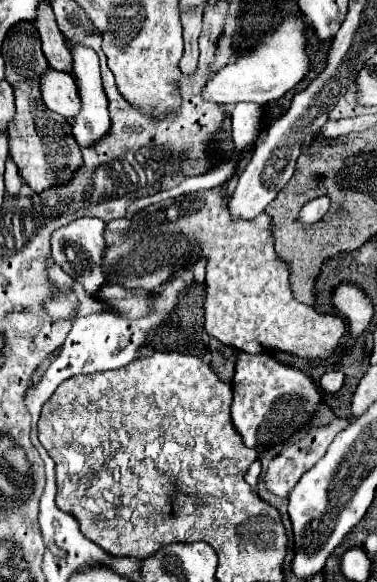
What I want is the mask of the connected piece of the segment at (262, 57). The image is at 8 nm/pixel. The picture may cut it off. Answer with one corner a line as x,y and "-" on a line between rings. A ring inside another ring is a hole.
295,18
285,20
251,54
245,54
237,62
227,64
221,70
217,70
203,88
203,100
211,100
215,104
237,104
237,102
267,104
271,100
281,98
287,90
297,86
307,74
309,58
305,54
305,34
303,32
305,32
303,22

